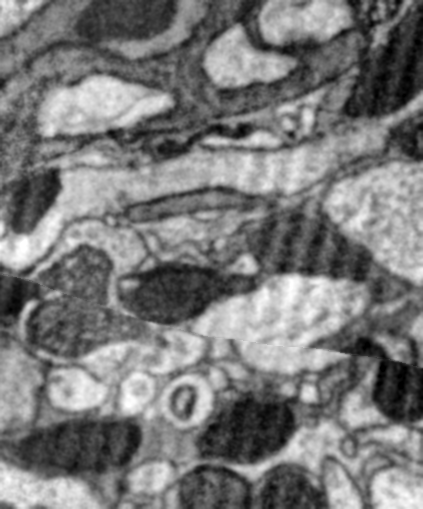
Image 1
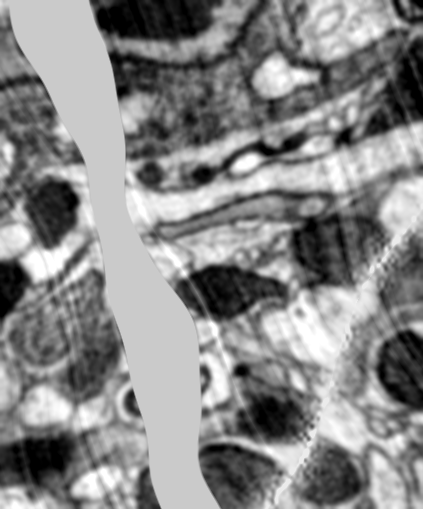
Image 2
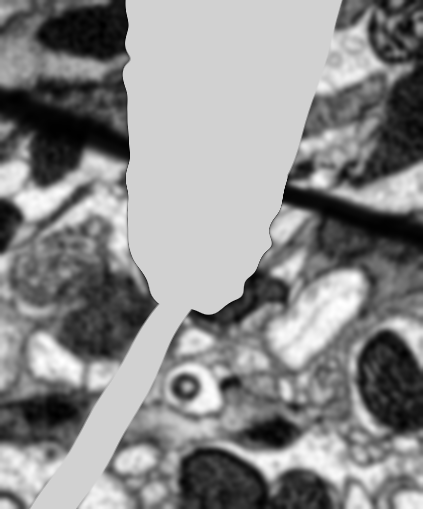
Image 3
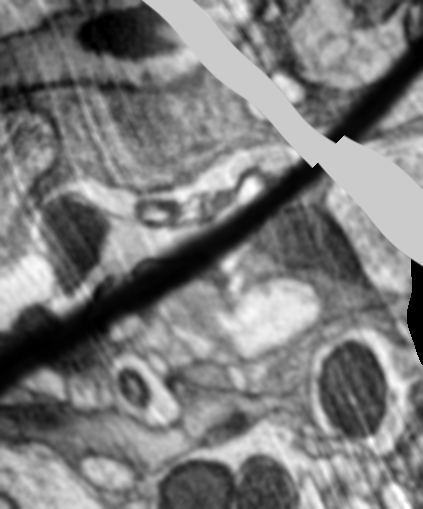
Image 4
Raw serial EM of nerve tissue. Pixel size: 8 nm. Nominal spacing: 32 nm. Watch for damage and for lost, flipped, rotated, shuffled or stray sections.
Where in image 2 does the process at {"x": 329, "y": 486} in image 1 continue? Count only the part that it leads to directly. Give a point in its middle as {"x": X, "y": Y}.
{"x": 386, "y": 488}

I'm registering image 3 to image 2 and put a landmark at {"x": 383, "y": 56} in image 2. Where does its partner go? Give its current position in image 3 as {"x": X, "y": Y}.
{"x": 370, "y": 96}

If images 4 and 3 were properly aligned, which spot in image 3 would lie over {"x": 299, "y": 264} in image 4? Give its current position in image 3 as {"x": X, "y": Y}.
{"x": 357, "y": 251}

